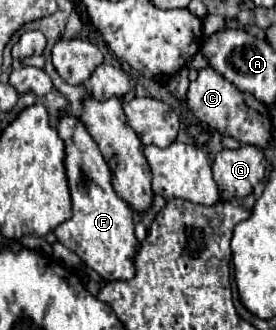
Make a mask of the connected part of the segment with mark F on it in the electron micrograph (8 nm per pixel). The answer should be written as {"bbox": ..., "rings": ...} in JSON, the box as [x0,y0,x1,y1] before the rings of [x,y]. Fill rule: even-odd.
{"bbox":[55,114,137,280],"rings":[[[63,114],[57,120],[57,134],[65,142],[65,150],[81,150],[77,160],[71,160],[71,156],[65,158],[65,174],[73,202],[73,216],[55,228],[57,240],[79,254],[81,260],[89,268],[99,272],[105,280],[133,278],[137,254],[133,210],[115,194],[111,186],[111,170],[83,122],[73,114]]]}

